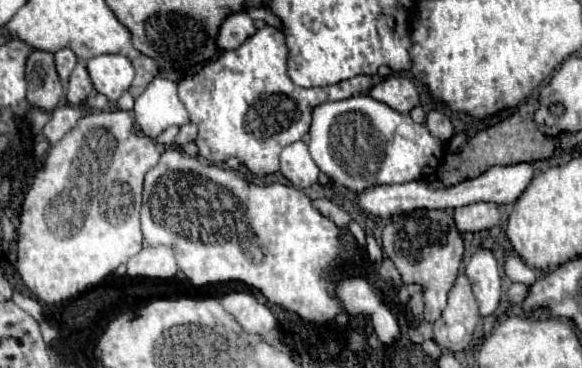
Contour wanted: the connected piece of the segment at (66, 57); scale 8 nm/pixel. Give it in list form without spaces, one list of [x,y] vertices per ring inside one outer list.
[[[66,47],[66,49],[58,49],[58,51],[54,53],[54,61],[56,61],[56,69],[58,69],[58,75],[60,75],[62,83],[66,85],[70,73],[72,73],[72,69],[74,69],[76,63],[78,63],[78,57],[76,57],[76,53],[74,53],[72,49]]]

